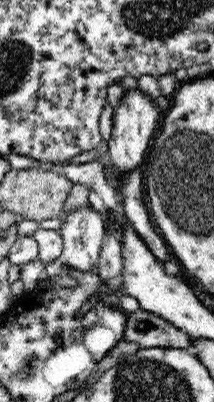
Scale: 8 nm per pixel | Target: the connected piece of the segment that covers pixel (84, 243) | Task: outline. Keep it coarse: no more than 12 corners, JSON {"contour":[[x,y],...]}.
{"contour":[[91,204],[62,218],[60,257],[47,276],[62,267],[92,271],[107,230]]}

